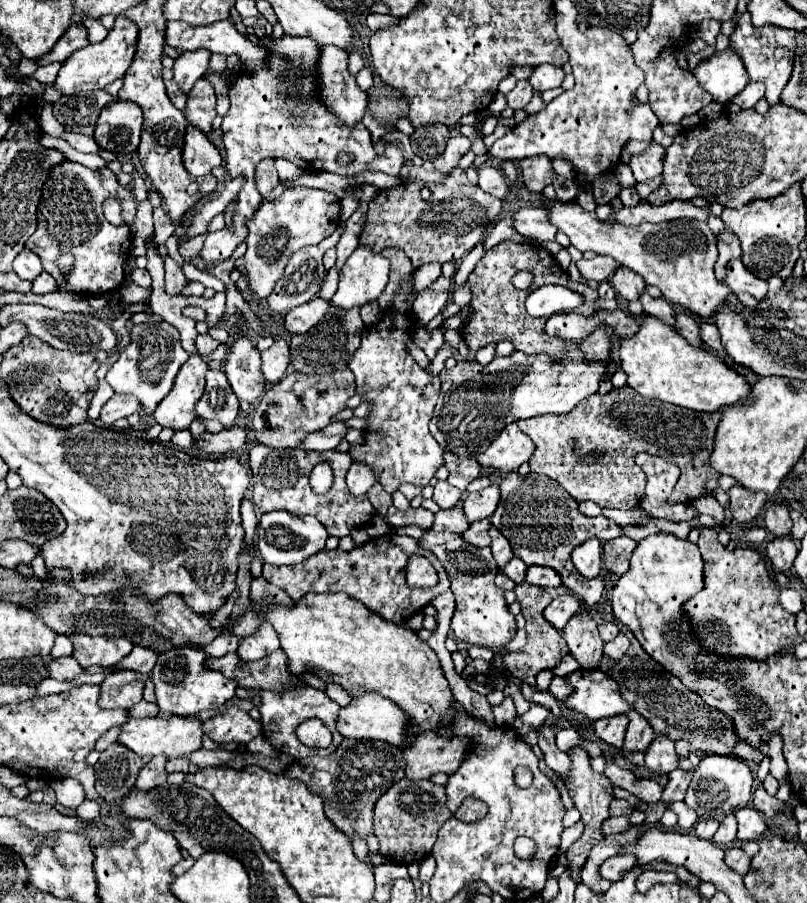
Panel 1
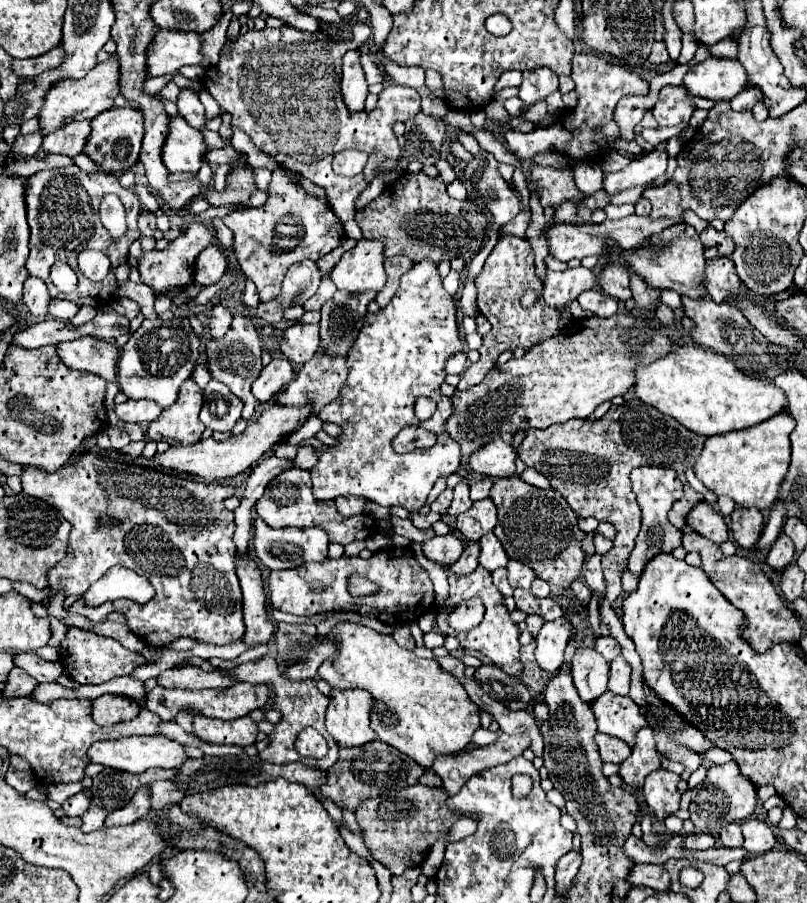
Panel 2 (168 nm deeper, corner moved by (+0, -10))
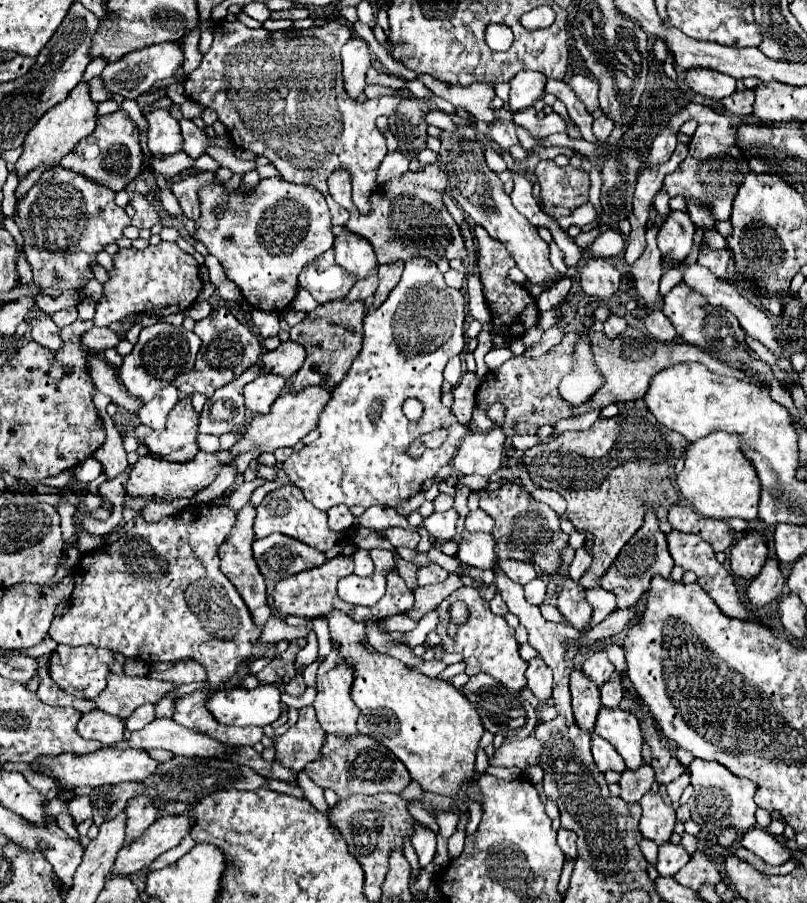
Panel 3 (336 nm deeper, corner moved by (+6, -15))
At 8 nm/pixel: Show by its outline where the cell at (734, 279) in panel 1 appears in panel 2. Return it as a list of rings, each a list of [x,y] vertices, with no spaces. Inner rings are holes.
[[[724,256],[706,260],[704,286],[714,302],[726,302],[734,296],[748,294],[748,290],[744,290],[742,282],[734,270],[734,262]]]

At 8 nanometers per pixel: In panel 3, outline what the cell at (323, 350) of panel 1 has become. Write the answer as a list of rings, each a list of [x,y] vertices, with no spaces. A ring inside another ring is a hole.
[[[376,271],[374,275],[370,275],[368,279],[362,279],[362,281],[356,281],[354,287],[350,289],[350,293],[344,297],[344,301],[364,301],[366,297],[374,295],[376,293]]]

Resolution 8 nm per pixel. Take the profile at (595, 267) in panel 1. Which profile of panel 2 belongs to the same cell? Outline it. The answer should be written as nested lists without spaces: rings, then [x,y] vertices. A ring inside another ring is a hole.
[[[578,266],[568,268],[564,272],[552,272],[548,270],[548,278],[544,282],[544,300],[548,306],[562,312],[564,324],[572,322],[572,316],[568,316],[568,304],[576,300],[582,292],[596,288],[596,276],[592,270]]]

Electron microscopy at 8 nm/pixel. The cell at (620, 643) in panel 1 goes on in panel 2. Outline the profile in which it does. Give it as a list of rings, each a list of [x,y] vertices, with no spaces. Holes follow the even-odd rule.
[[[622,654],[616,656],[614,662],[610,664],[608,690],[618,696],[626,696],[630,690],[630,664],[624,660]]]

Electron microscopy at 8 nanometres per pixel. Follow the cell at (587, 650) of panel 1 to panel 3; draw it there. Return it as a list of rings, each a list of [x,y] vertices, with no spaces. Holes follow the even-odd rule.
[[[574,667],[574,671],[570,673],[570,693],[576,723],[586,731],[592,731],[596,715],[600,711],[600,689],[594,687],[594,683],[586,679],[586,675],[582,675],[582,669]]]

